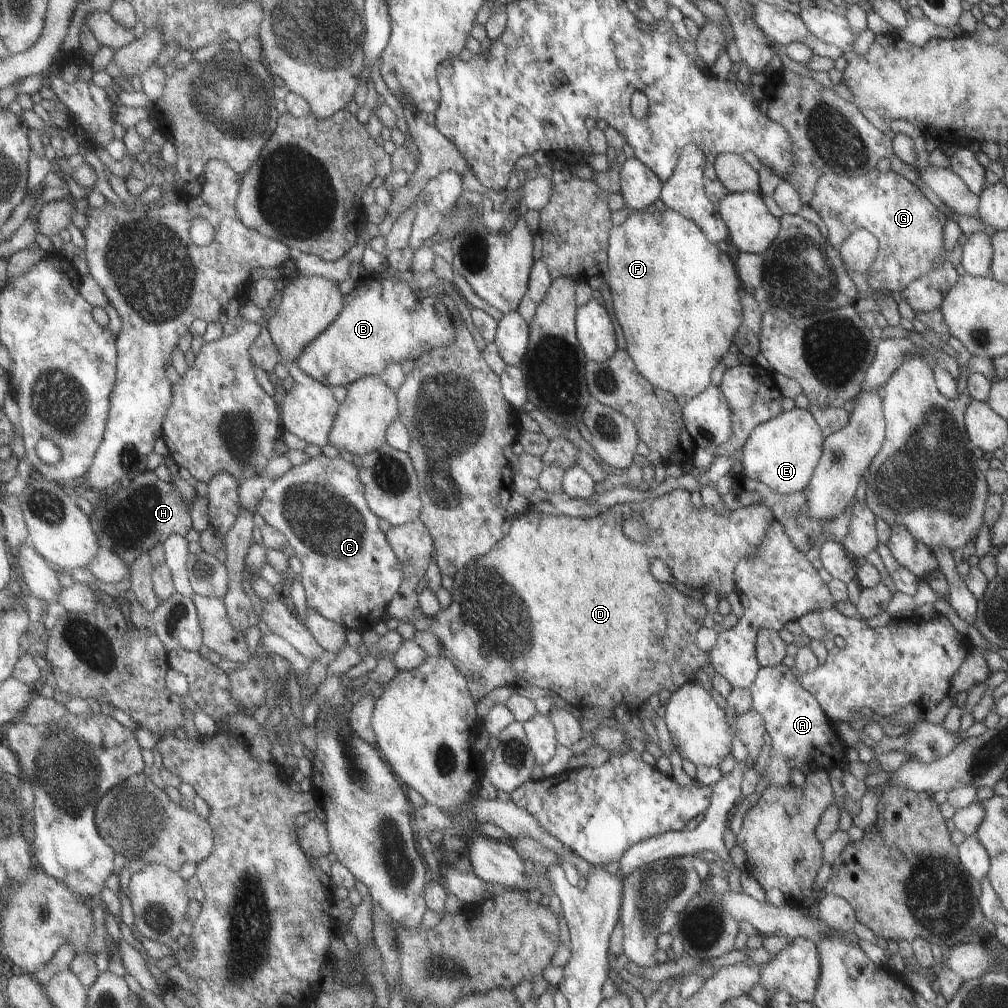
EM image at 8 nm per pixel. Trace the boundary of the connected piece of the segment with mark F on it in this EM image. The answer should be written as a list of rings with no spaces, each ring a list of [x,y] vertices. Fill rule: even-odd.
[[[666,209],[664,212],[656,211],[649,213],[646,210],[632,211],[632,214],[622,222],[622,224],[614,225],[608,237],[608,246],[606,246],[606,256],[608,264],[607,271],[604,276],[608,280],[610,294],[612,296],[612,306],[614,306],[614,318],[622,330],[622,336],[626,340],[626,352],[630,354],[630,358],[634,360],[638,372],[654,388],[660,388],[670,392],[675,397],[684,396],[686,399],[692,398],[706,390],[711,383],[711,375],[716,365],[722,361],[725,354],[729,351],[734,340],[734,335],[738,332],[738,328],[742,324],[742,306],[740,304],[740,287],[743,286],[738,274],[736,266],[732,263],[730,257],[718,249],[718,245],[710,242],[700,227],[690,219],[682,216],[679,212],[672,209]]]

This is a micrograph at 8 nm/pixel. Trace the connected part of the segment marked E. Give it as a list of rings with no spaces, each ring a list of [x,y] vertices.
[[[794,406],[758,425],[742,445],[742,472],[750,480],[766,484],[783,495],[797,493],[808,486],[820,462],[825,436],[806,408]]]

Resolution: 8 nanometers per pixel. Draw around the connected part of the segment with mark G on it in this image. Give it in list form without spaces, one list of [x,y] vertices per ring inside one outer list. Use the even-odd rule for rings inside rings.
[[[874,167],[854,177],[824,173],[816,181],[814,196],[808,205],[822,218],[828,228],[827,240],[836,250],[840,250],[852,232],[860,229],[869,230],[878,239],[876,260],[870,272],[864,274],[875,291],[899,294],[912,280],[930,272],[942,260],[942,230],[947,217],[912,181],[892,169],[882,173]]]

